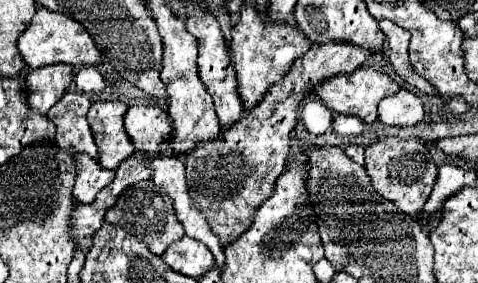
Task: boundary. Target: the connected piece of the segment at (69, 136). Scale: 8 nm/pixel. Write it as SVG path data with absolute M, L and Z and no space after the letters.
M67 91L65 97L49 109L47 117L57 127L55 143L59 147L71 147L75 153L89 153L93 159L97 159L97 147L87 123L89 107L91 101L87 95Z

